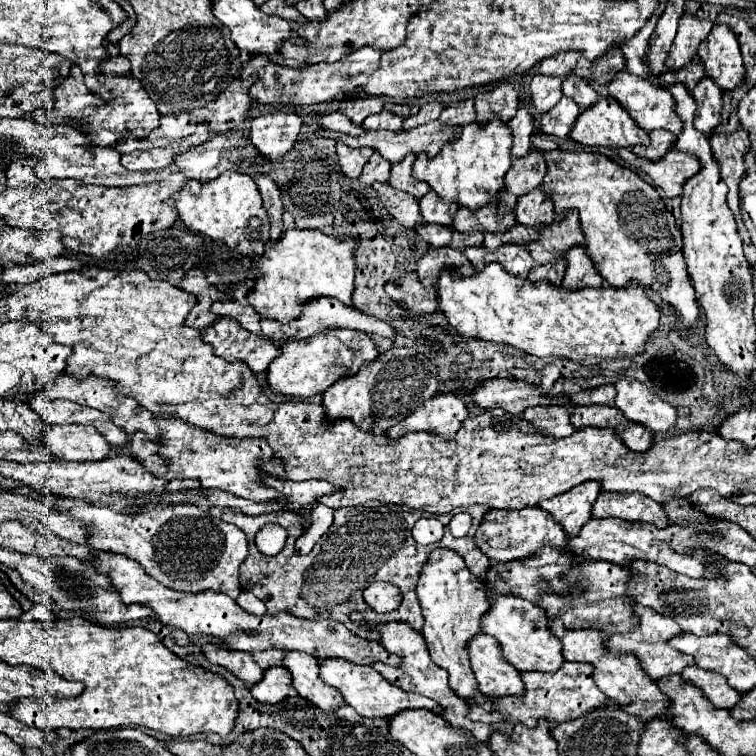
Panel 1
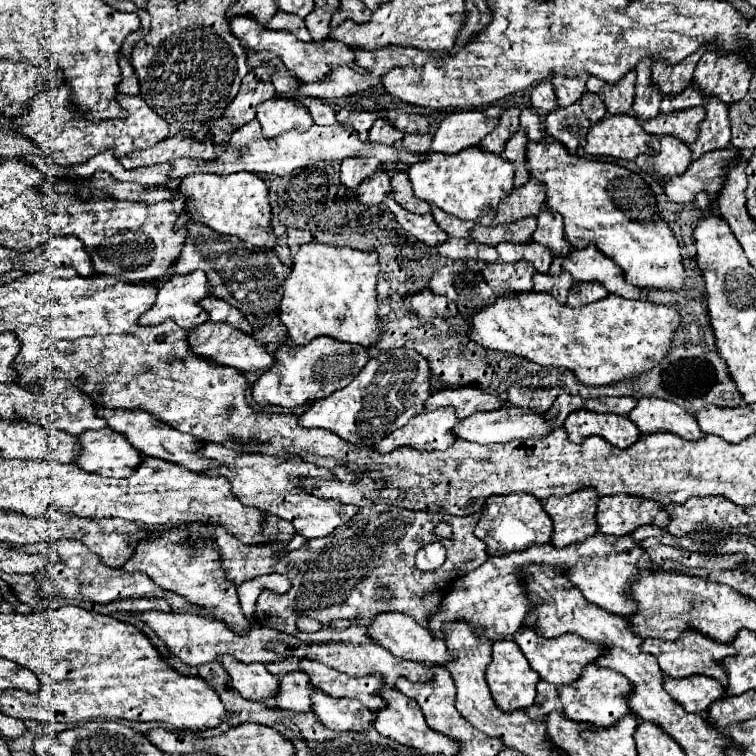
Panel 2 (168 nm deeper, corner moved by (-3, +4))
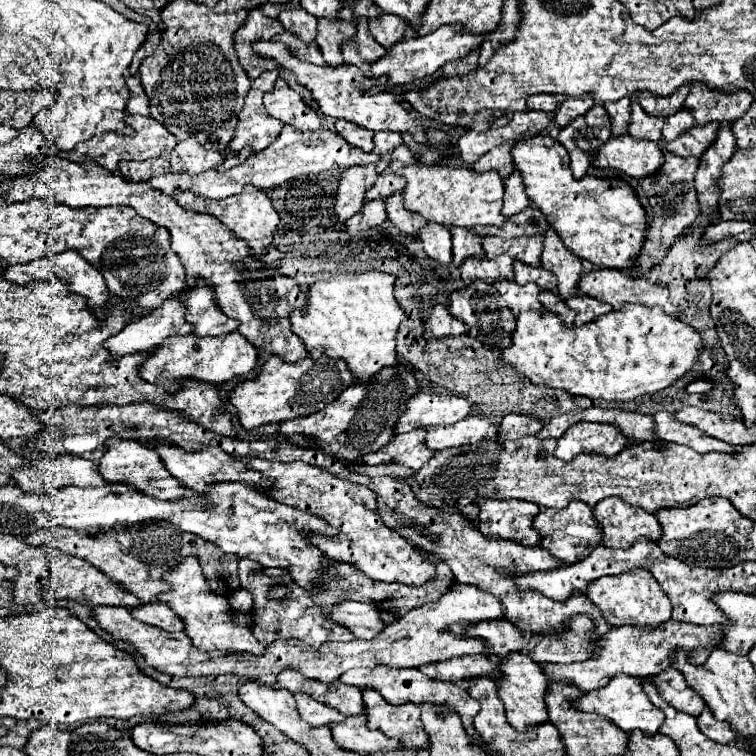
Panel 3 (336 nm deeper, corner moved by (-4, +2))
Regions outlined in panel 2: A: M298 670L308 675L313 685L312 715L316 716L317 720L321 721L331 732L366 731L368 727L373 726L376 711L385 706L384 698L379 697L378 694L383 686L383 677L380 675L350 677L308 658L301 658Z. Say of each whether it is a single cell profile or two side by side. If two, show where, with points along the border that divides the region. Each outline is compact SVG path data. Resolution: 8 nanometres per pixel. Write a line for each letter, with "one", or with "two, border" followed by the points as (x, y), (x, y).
A: two, border (313, 688), (319, 688), (330, 696), (355, 698), (374, 713)

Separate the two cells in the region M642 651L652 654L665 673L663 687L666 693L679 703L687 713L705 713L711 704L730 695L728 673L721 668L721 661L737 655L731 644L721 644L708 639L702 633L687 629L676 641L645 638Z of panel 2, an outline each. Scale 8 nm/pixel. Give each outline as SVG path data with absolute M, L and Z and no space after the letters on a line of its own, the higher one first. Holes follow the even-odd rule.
M687 629L676 641L667 641L659 638L645 638L641 645L642 651L652 654L658 660L660 669L665 676L683 678L694 675L712 677L721 683L726 695L730 695L728 673L721 668L721 661L725 658L737 655L736 649L731 644L721 644L708 639L702 633Z
M703 675L665 676L663 687L687 713L705 713L711 704L726 695L718 680Z

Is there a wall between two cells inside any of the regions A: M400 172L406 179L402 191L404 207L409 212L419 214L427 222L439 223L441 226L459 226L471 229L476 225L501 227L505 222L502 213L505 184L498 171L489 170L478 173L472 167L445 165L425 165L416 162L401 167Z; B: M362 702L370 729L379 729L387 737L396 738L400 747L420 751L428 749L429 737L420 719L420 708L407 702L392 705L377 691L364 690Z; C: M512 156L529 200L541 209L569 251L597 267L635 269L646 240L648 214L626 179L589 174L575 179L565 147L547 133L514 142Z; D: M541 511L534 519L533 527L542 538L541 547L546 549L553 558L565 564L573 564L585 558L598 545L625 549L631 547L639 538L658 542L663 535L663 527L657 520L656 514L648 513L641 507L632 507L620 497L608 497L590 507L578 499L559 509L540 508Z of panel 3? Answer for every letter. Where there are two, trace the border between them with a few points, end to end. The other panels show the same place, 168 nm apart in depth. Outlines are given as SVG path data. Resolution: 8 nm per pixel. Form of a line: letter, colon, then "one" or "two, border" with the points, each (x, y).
A: one
B: one
C: one
D: two, border (593, 507), (594, 517), (601, 529), (602, 543)

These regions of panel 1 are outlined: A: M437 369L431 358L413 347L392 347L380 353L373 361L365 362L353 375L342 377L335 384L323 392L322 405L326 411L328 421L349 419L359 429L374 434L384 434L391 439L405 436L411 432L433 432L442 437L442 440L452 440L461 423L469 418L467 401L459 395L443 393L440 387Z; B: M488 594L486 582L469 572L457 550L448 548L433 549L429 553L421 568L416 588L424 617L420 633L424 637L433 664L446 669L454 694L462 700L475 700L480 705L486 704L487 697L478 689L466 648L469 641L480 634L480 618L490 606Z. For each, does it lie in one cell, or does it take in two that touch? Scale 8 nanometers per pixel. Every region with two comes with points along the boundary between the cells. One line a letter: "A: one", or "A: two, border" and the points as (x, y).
A: two, border (440, 390), (419, 404), (413, 412), (390, 427), (384, 434)
B: one

